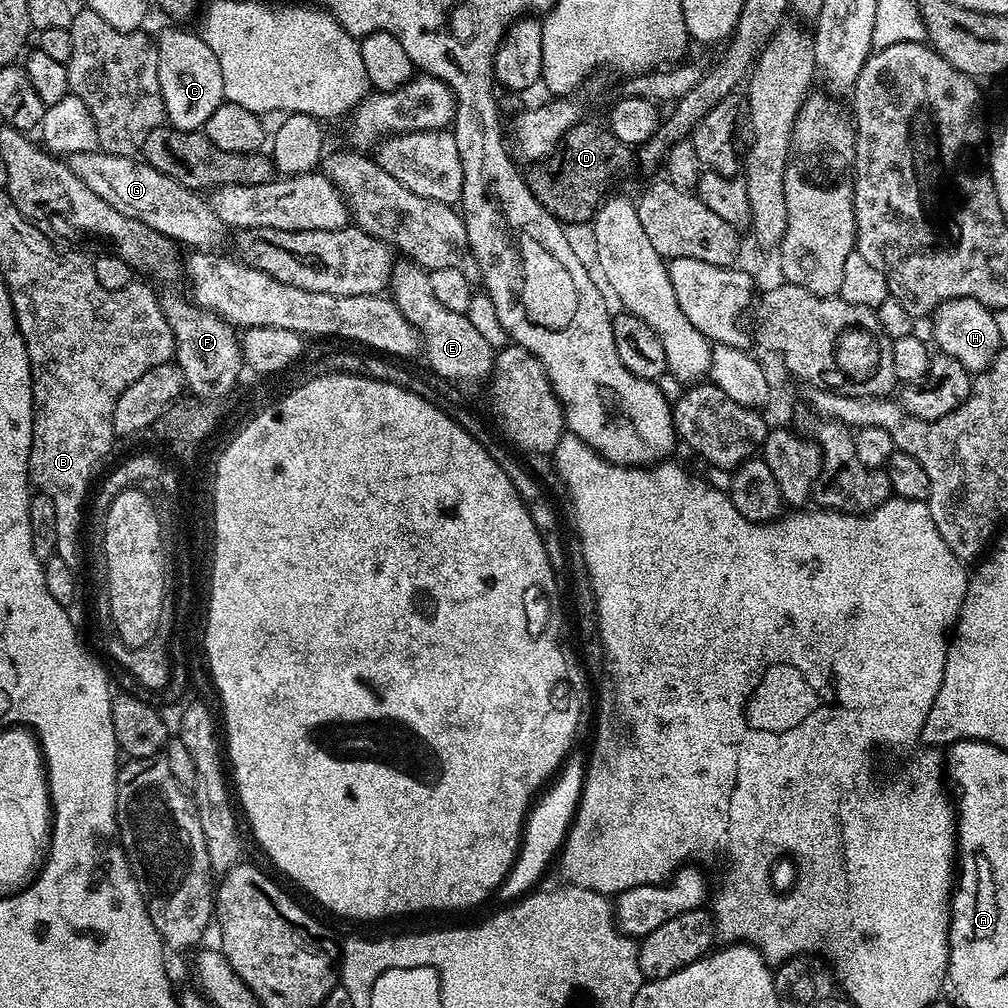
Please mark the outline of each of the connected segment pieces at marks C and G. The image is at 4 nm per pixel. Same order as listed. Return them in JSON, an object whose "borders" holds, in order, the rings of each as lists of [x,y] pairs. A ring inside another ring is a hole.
{"borders":[[[[168,26],[172,28],[164,28],[160,32],[160,36],[155,37],[156,49],[158,50],[158,82],[162,86],[162,98],[164,99],[164,114],[167,123],[173,128],[182,130],[183,132],[198,132],[203,129],[205,122],[210,118],[210,114],[214,114],[214,110],[218,110],[220,104],[225,103],[224,83],[222,82],[222,66],[218,66],[218,54],[214,54],[214,50],[210,50],[210,46],[206,46],[206,42],[195,31],[187,32],[184,26]]],[[[79,152],[70,158],[74,174],[98,194],[118,214],[126,214],[126,218],[134,218],[150,230],[168,237],[177,245],[189,244],[192,250],[216,250],[224,240],[226,226],[222,218],[212,209],[211,203],[204,200],[199,191],[174,182],[162,170],[154,170],[154,166],[145,164],[130,156],[115,156],[109,152]]]]}

